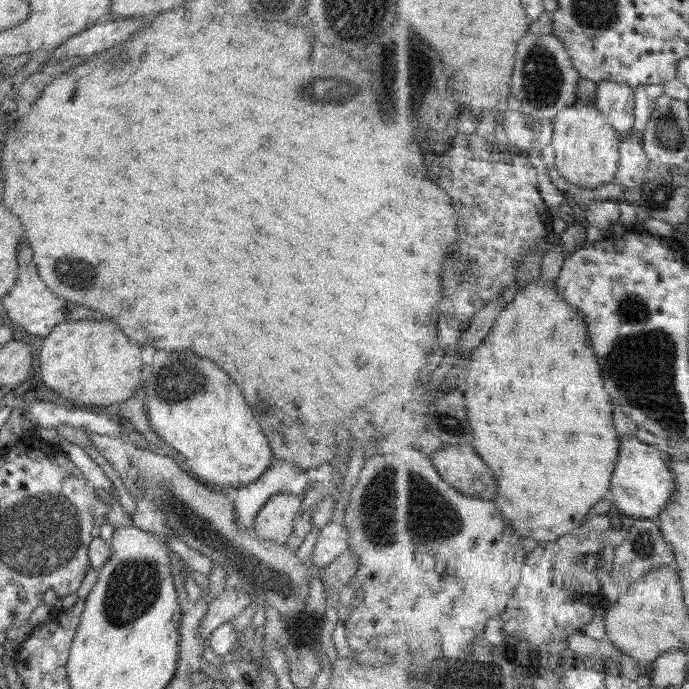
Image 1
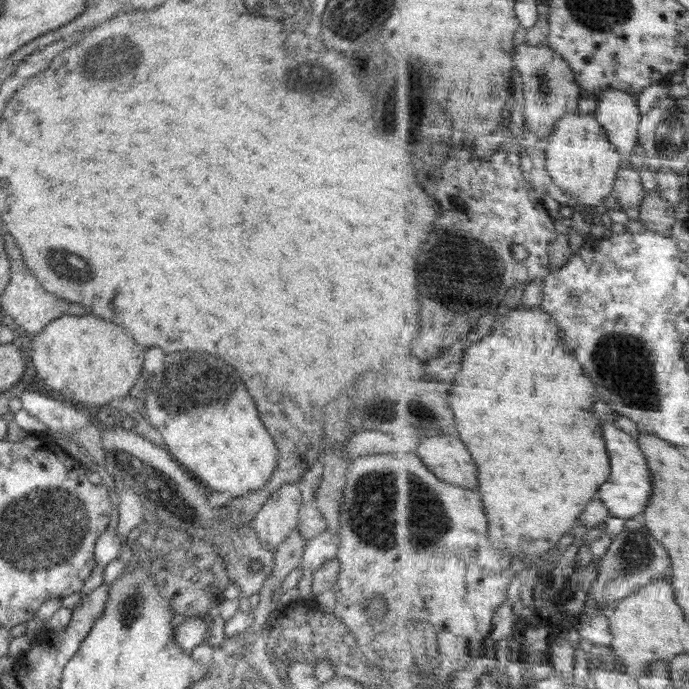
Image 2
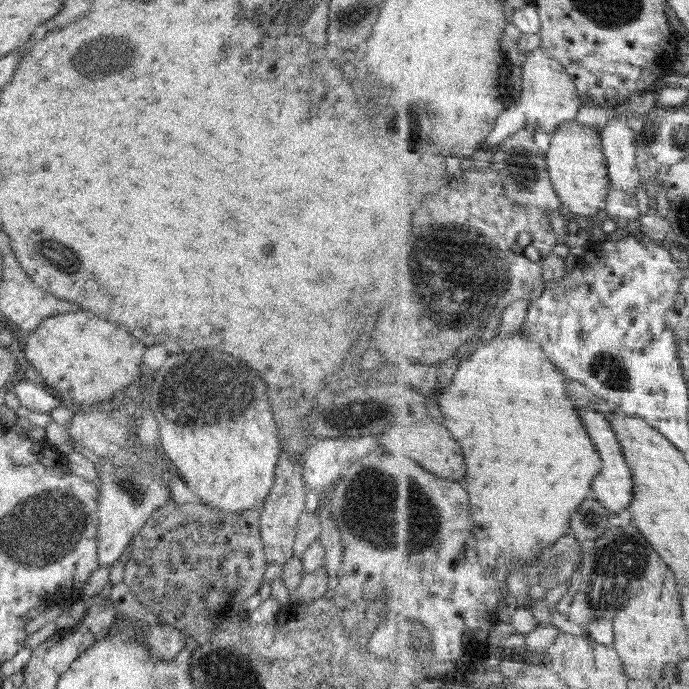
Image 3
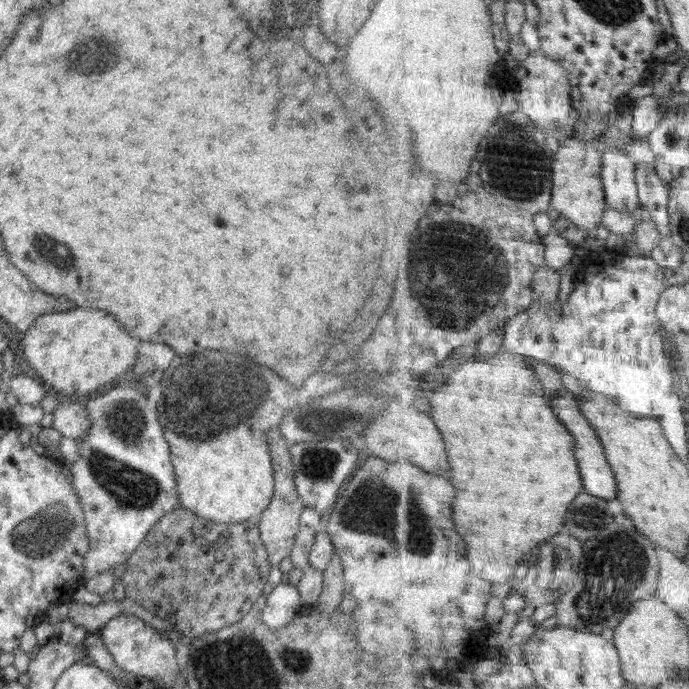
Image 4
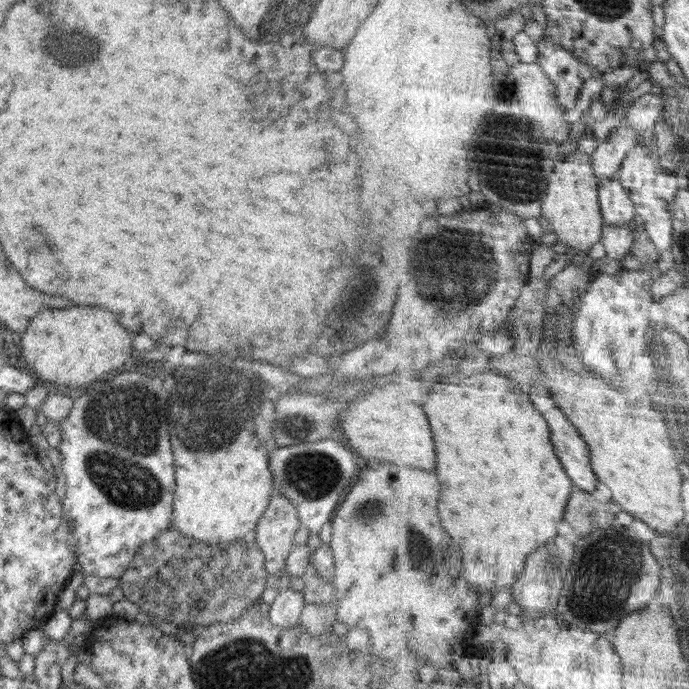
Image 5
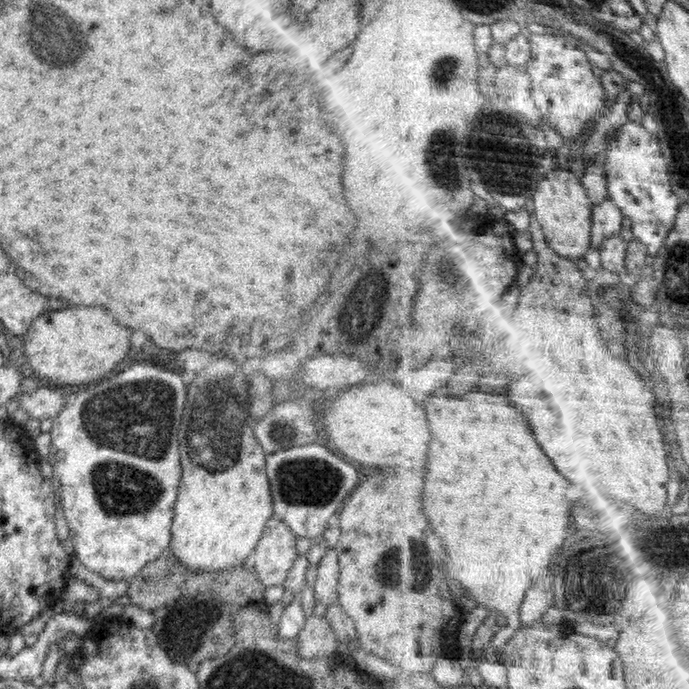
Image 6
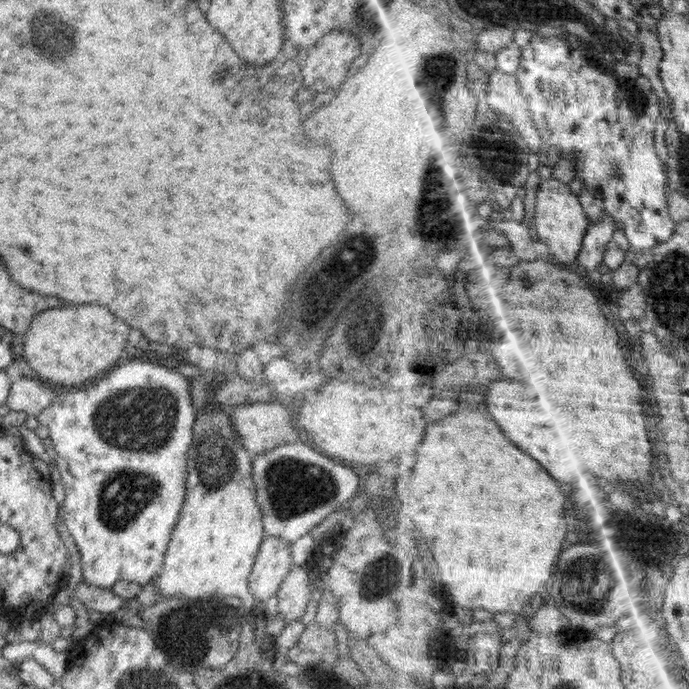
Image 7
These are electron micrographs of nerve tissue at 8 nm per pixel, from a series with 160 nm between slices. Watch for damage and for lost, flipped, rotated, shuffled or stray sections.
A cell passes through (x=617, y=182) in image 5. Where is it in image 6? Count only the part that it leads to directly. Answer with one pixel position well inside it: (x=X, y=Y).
(x=609, y=218)

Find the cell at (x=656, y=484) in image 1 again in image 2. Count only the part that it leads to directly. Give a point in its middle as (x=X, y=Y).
(x=629, y=494)

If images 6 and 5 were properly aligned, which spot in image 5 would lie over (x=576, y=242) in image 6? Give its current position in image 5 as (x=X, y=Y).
(x=578, y=246)

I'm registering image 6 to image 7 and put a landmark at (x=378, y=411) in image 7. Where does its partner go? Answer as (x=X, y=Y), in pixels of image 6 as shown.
(x=378, y=410)

